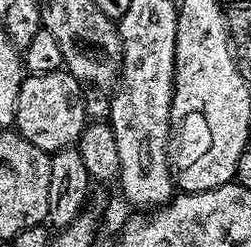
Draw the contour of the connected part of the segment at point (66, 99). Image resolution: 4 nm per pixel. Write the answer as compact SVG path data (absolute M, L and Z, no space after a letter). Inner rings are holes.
M68 71L26 76L25 82L19 87L16 132L27 139L27 143L35 143L35 147L50 155L76 146L87 124L84 99L82 82Z

